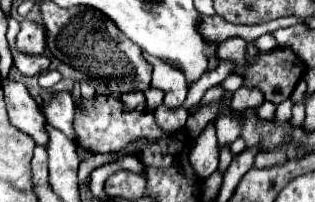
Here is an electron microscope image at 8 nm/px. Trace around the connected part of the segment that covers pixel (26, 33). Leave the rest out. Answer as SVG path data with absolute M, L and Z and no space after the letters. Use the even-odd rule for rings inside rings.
M21 22L17 34L17 50L23 54L43 54L45 52L45 28L37 22Z

